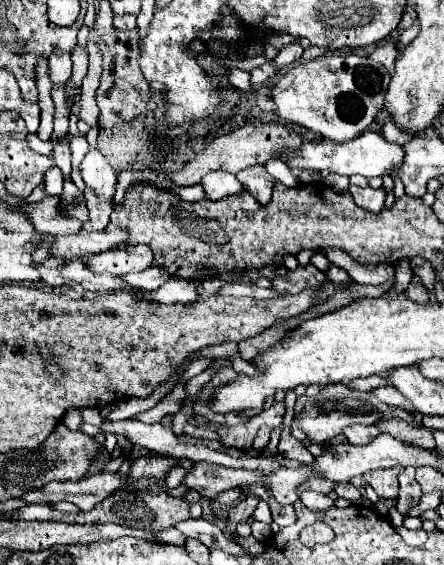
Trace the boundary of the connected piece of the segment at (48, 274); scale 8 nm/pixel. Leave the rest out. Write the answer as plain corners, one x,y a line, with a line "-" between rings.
48,259
48,261
44,261
42,265
38,263
36,265
36,269
40,271
40,279
42,281
46,281
48,285
58,285
60,283
60,279
58,279
58,275
56,275
56,269
60,267
60,263
56,261
56,259

